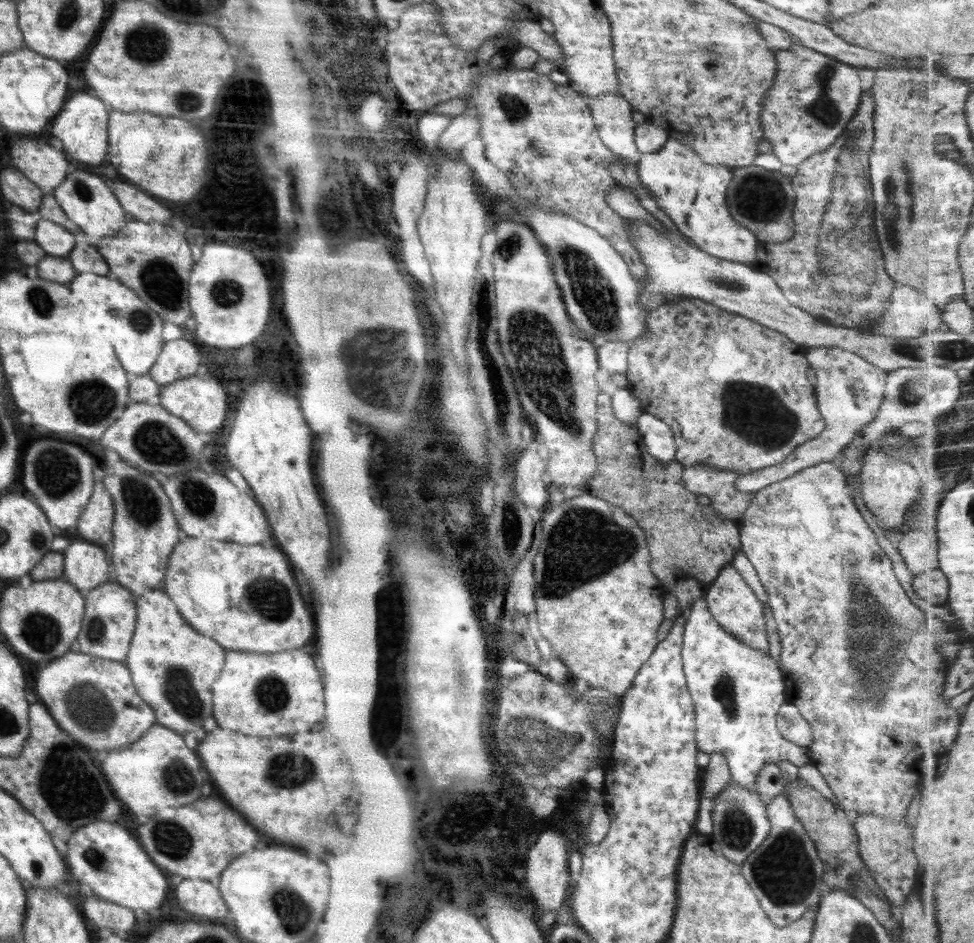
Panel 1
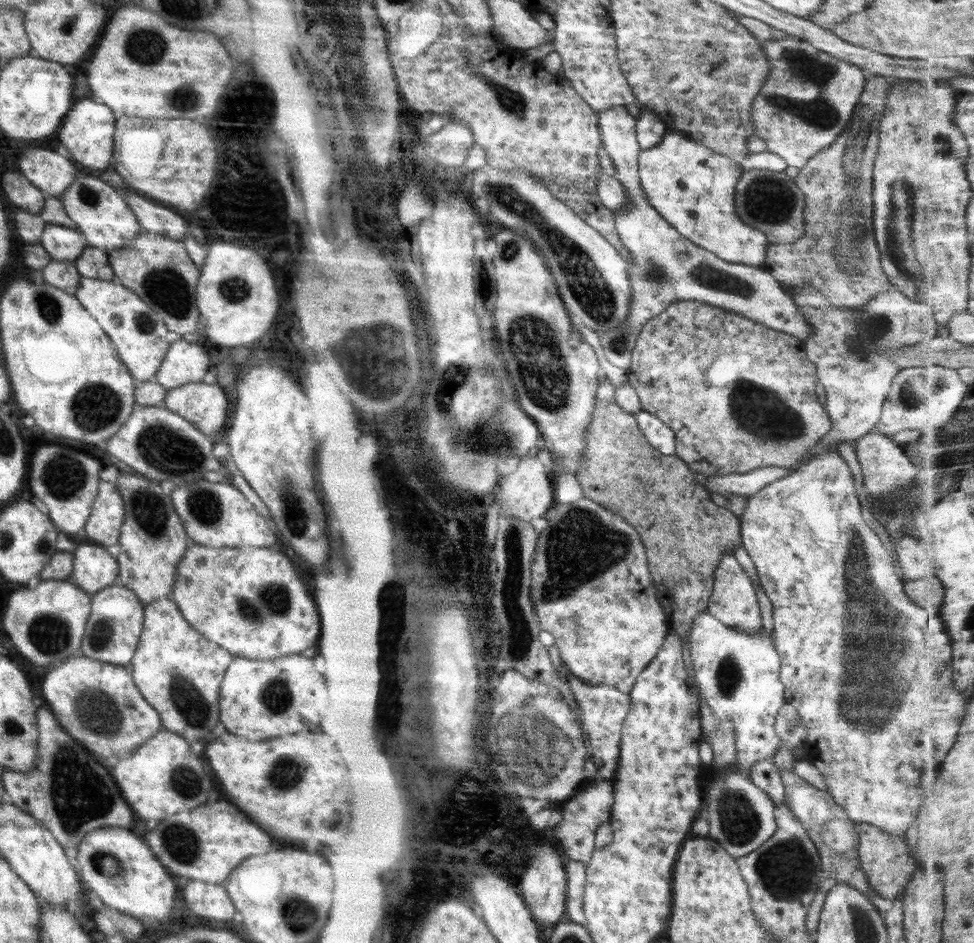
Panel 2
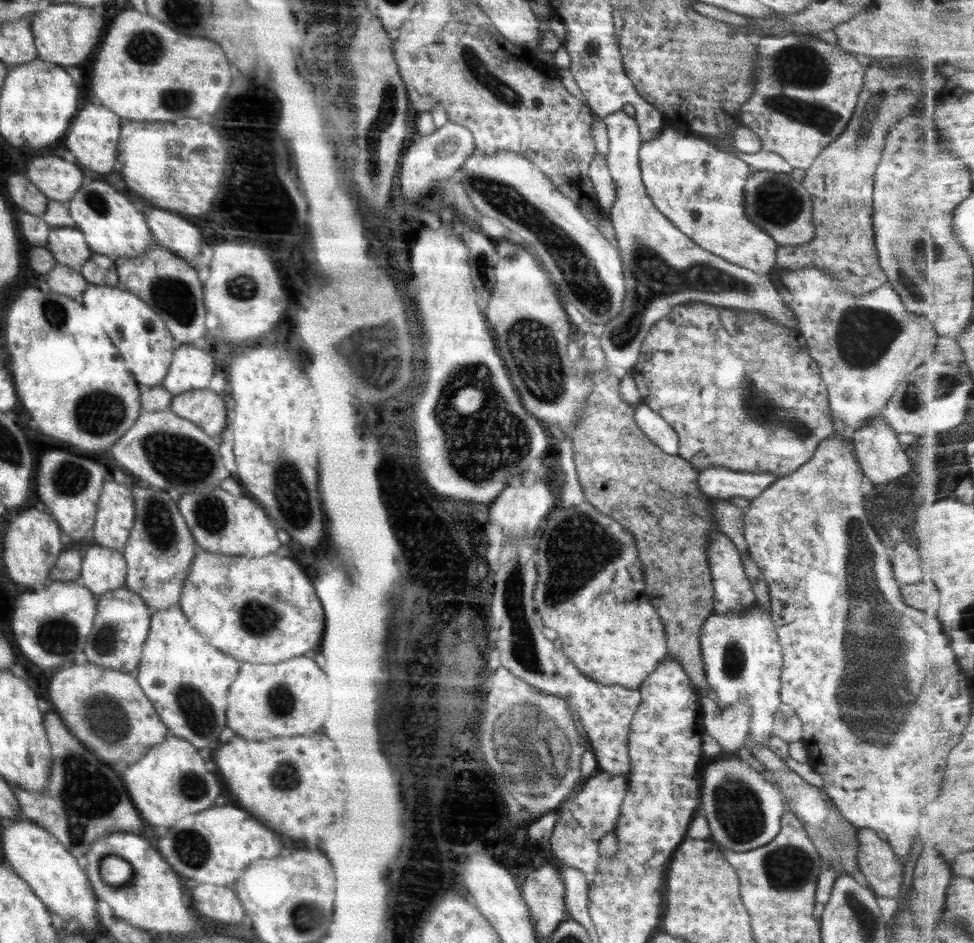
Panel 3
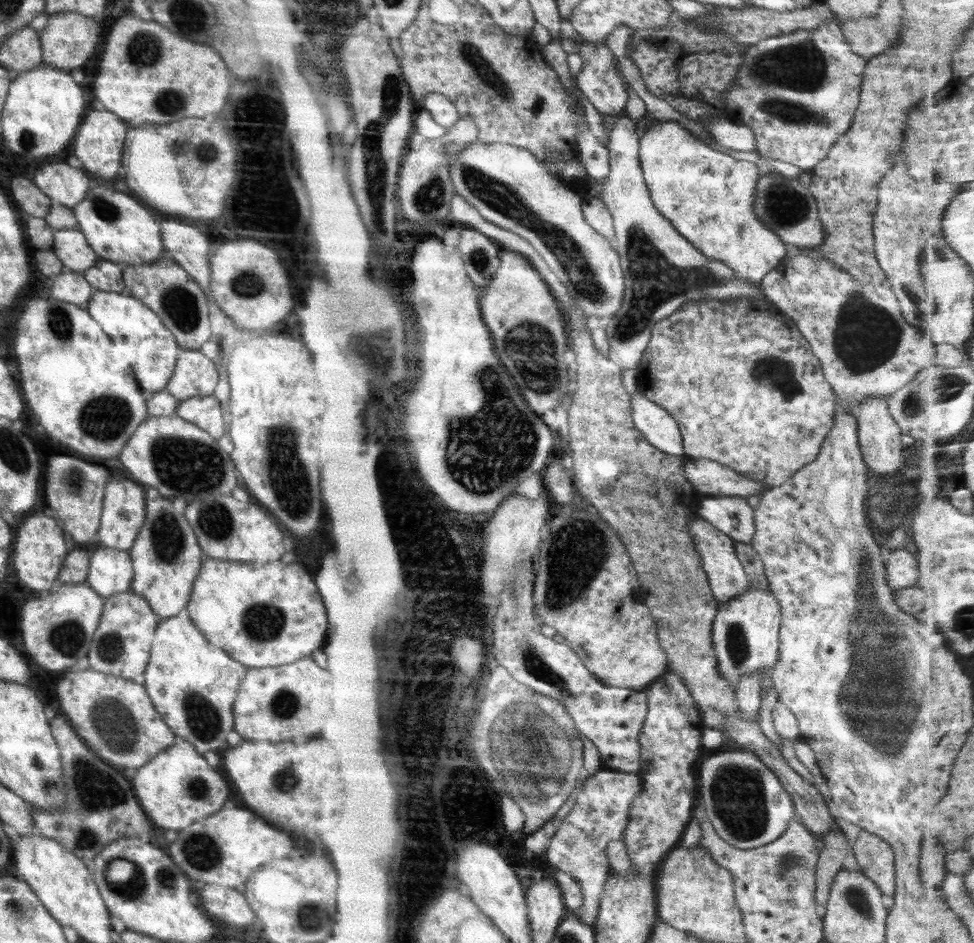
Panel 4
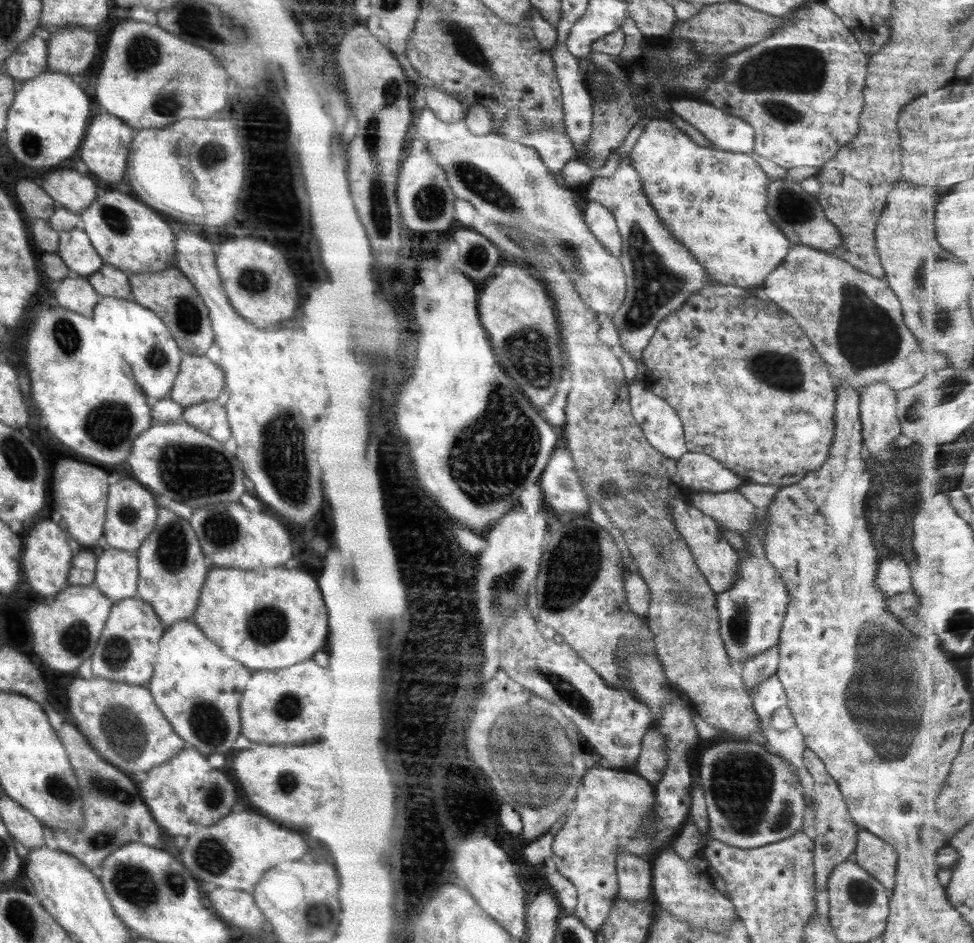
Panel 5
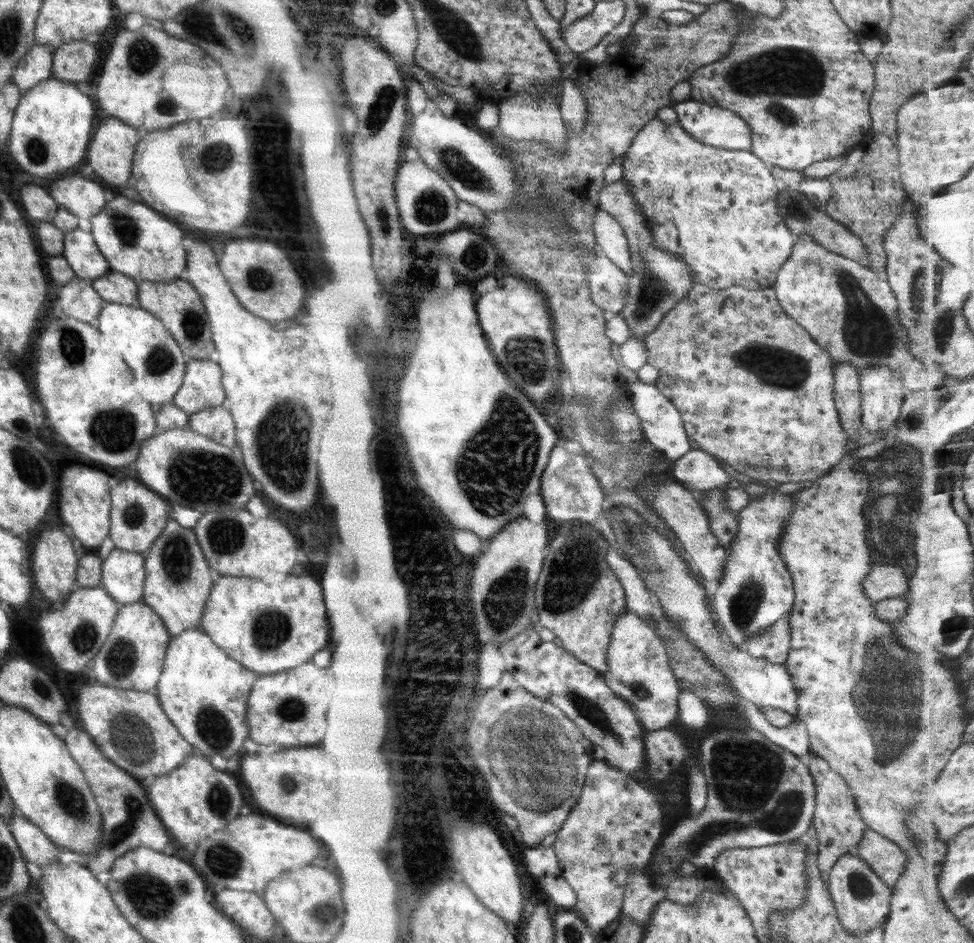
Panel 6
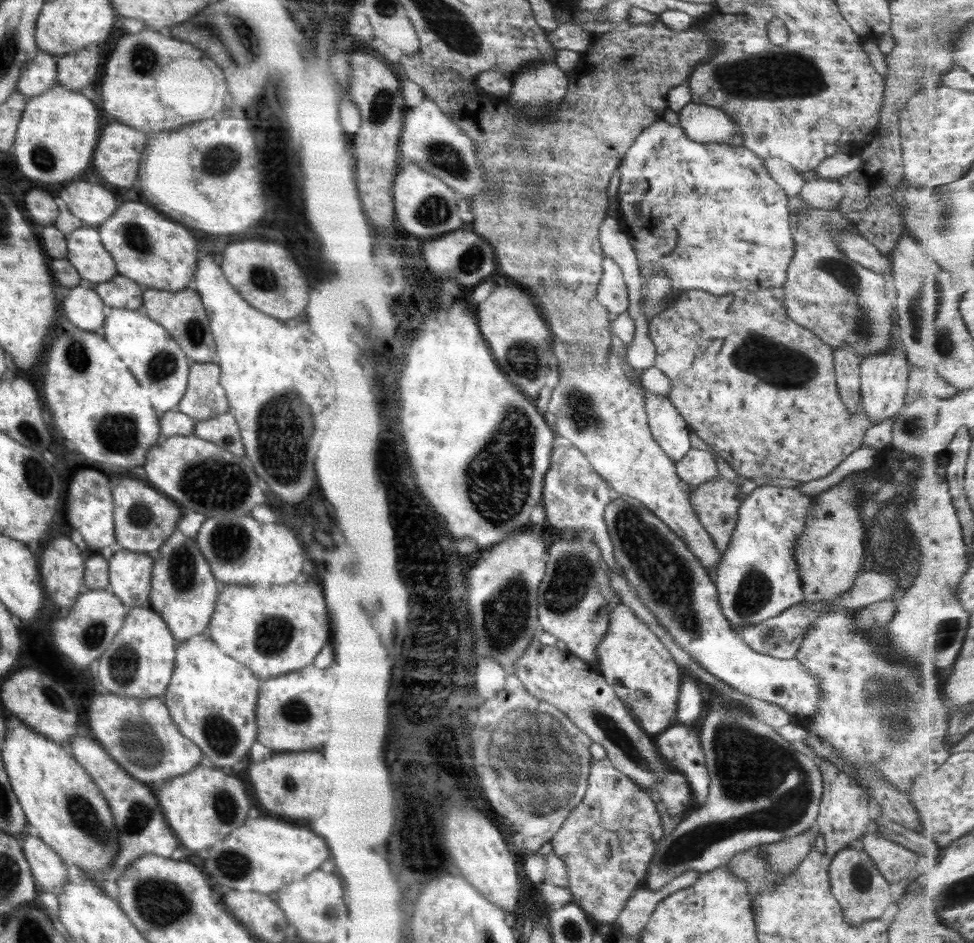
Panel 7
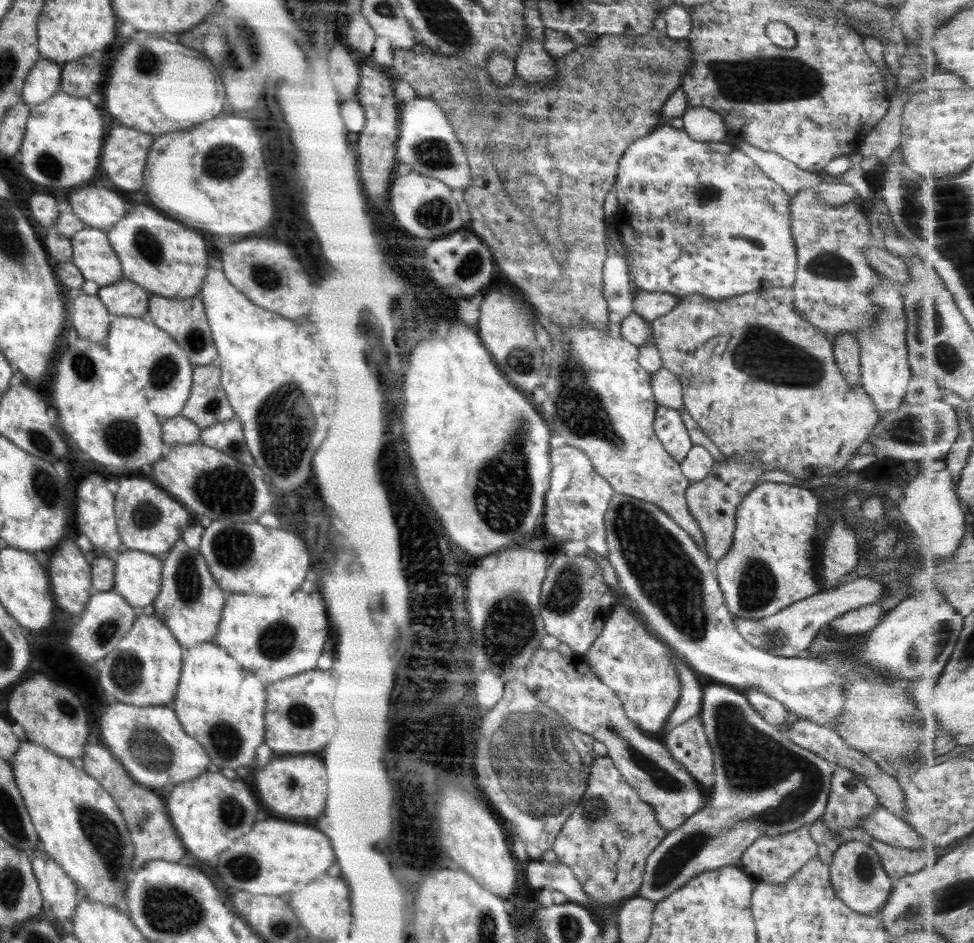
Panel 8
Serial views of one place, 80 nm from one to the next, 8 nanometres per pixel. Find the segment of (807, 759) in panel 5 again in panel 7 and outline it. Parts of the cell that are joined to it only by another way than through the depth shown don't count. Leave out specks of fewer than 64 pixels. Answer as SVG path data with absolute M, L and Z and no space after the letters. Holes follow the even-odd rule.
M816 758L821 770L824 790L820 798L819 813L817 814L818 830L825 840L825 855L832 860L833 856L842 848L850 847L854 840L858 840L866 833L875 832L872 820L873 805L865 790L855 783L844 771L830 764L823 758Z

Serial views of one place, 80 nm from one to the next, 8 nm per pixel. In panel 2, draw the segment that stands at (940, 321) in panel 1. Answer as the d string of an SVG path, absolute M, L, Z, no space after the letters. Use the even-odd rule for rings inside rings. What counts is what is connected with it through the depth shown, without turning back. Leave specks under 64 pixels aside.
M804 285L796 291L791 299L809 322L811 335L805 340L805 351L817 368L817 378L826 390L826 412L832 426L827 436L815 444L794 466L757 468L746 474L724 473L711 475L705 482L705 488L712 493L730 494L749 498L767 484L788 476L803 462L814 456L826 454L838 448L840 442L854 442L859 436L869 433L879 423L885 398L889 395L893 380L903 369L883 352L899 350L923 340L936 340L943 329L938 323L937 307L929 308L927 304L906 298L898 288L890 288L877 294L864 308L842 310L832 308L829 300L812 285Z

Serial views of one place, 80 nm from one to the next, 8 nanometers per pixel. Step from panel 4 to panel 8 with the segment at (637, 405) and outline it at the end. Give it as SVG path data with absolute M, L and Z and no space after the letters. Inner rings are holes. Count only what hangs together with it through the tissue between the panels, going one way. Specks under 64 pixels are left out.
M657 404L653 427L658 440L672 459L679 463L684 461L693 444L680 413Z

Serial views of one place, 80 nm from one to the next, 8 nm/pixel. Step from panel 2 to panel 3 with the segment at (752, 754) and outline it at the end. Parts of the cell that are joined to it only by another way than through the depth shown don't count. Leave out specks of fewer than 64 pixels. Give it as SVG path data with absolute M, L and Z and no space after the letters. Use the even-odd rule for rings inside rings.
M756 601L747 613L739 615L715 615L707 616L701 630L699 630L699 645L701 648L702 664L704 664L704 678L707 679L711 690L709 701L714 710L721 710L738 701L746 703L751 708L750 727L748 727L745 746L754 745L756 748L769 744L769 738L774 724L774 713L782 704L780 698L780 676L783 658L781 646L778 640L776 627L770 611L763 609Z

